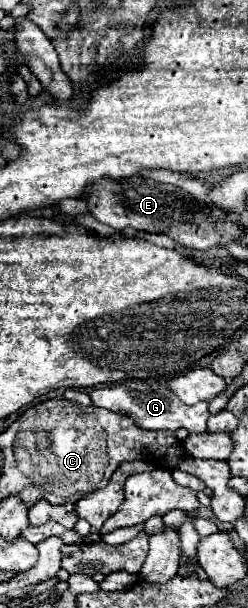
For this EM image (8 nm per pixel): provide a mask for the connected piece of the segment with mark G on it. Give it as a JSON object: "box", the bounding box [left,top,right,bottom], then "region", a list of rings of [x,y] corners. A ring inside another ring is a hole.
{"box":[91,380,209,434],"region":[[[131,380],[131,386],[129,386],[129,384],[119,382],[119,384],[95,388],[91,392],[91,400],[93,400],[93,406],[101,406],[101,408],[107,408],[111,412],[123,414],[123,416],[135,420],[135,424],[139,424],[147,430],[173,430],[175,432],[179,428],[185,428],[189,434],[207,432],[207,418],[209,418],[207,402],[187,406],[165,384],[159,386],[157,382]]]}

